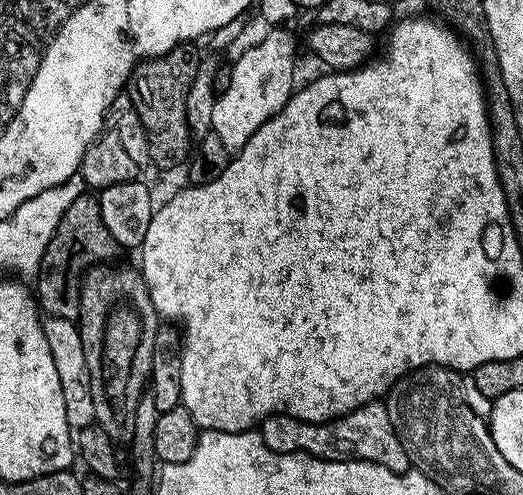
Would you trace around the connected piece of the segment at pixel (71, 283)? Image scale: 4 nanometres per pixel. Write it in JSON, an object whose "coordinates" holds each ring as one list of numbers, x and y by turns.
{"coordinates":[[84,195,72,202,68,211,64,211,64,219,60,219,60,227,56,227,38,268,36,300,41,312,74,321,80,307,80,287,86,272,95,265,113,262,117,253,120,253,119,246,115,245,108,227,104,227,97,196]]}

